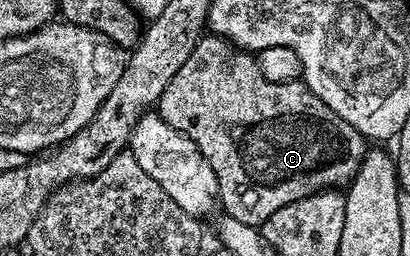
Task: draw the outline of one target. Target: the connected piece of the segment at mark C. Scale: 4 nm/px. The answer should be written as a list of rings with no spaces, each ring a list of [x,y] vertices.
[[[211,33],[205,34],[186,65],[166,85],[158,113],[166,125],[187,135],[202,157],[206,157],[210,169],[214,169],[220,186],[219,206],[251,227],[263,225],[270,213],[282,209],[282,205],[351,183],[370,149],[369,140],[350,121],[338,117],[304,82],[266,81],[259,58],[253,52],[241,51],[227,39]]]

